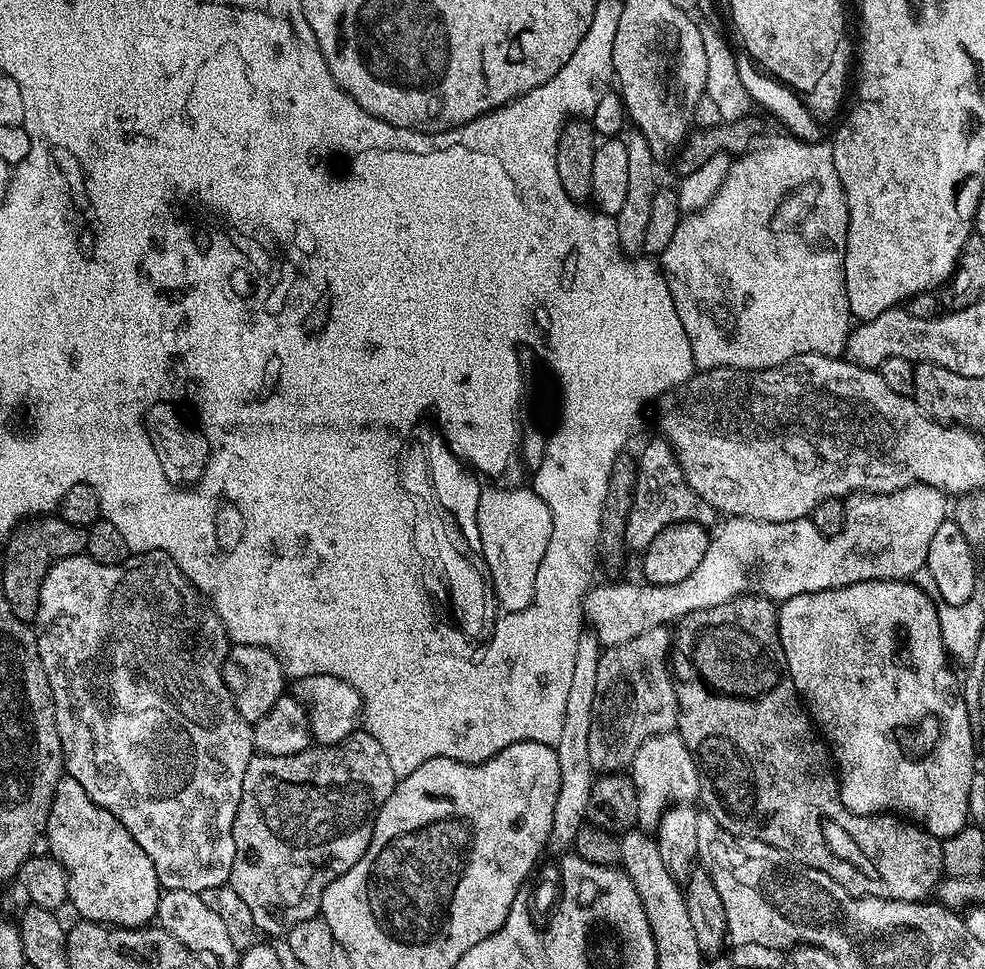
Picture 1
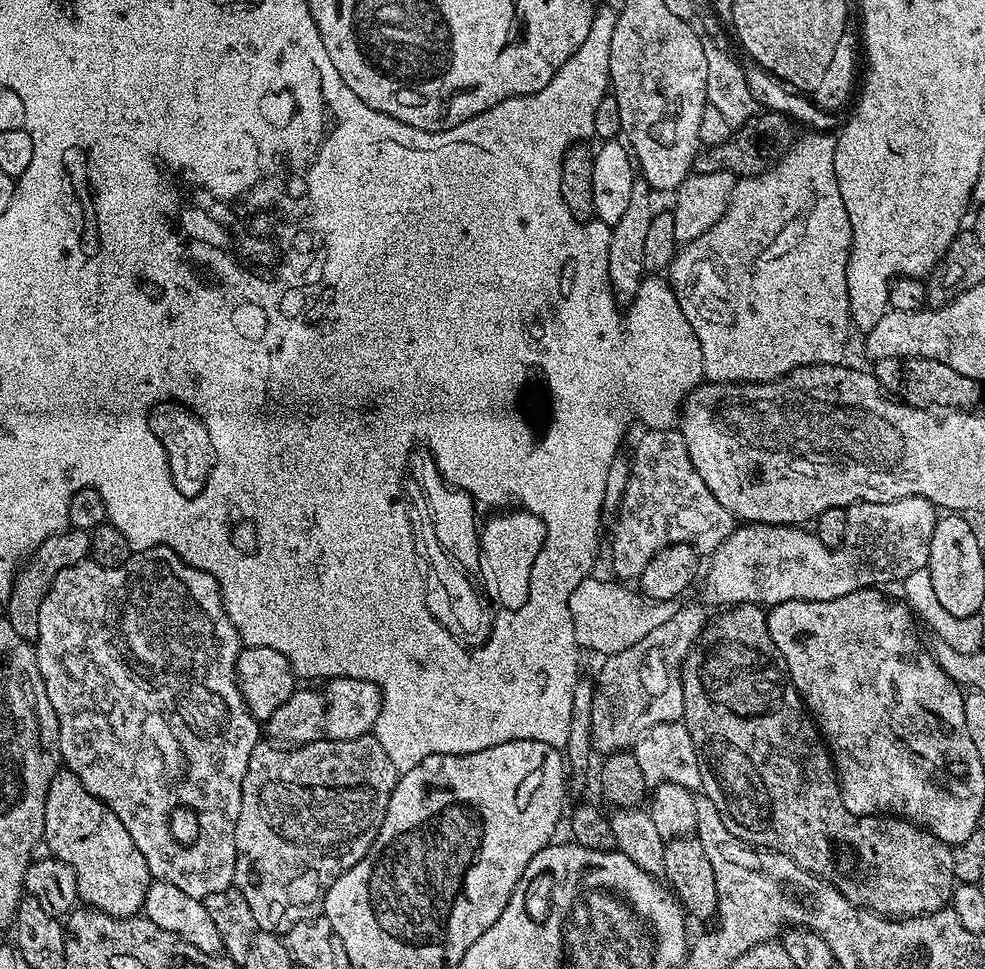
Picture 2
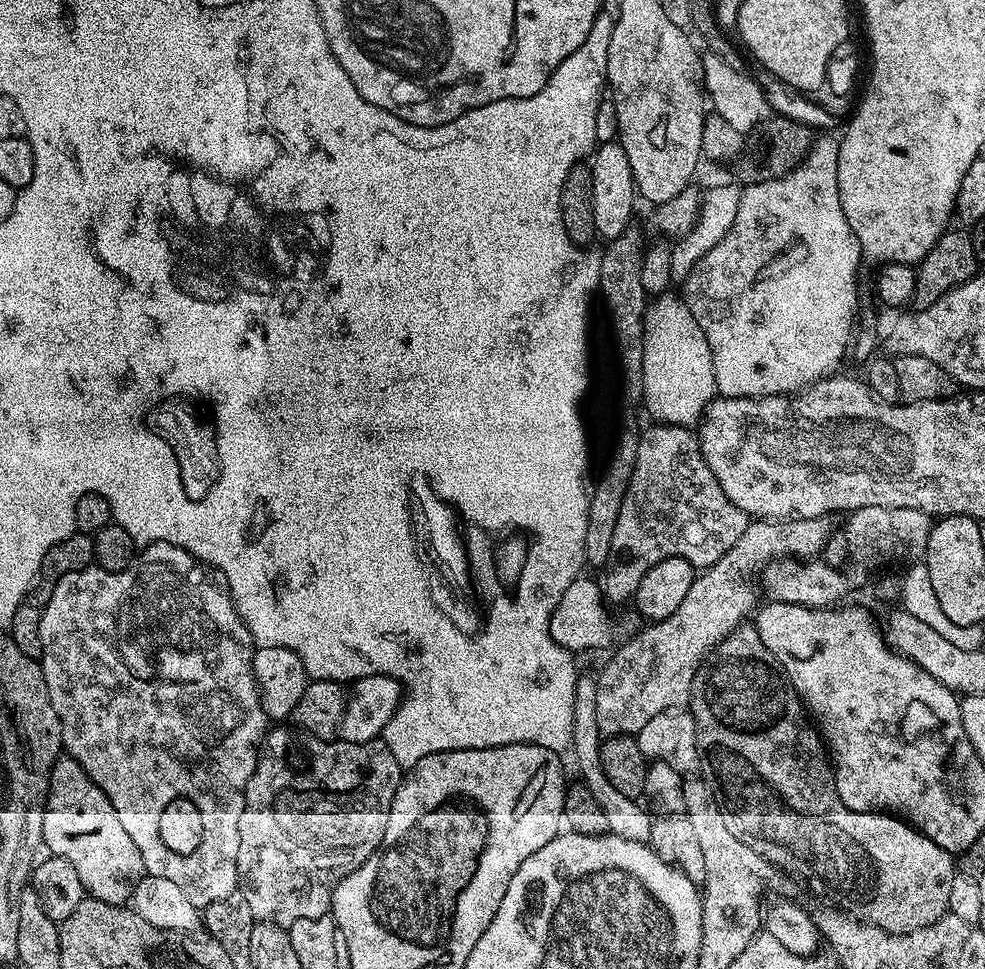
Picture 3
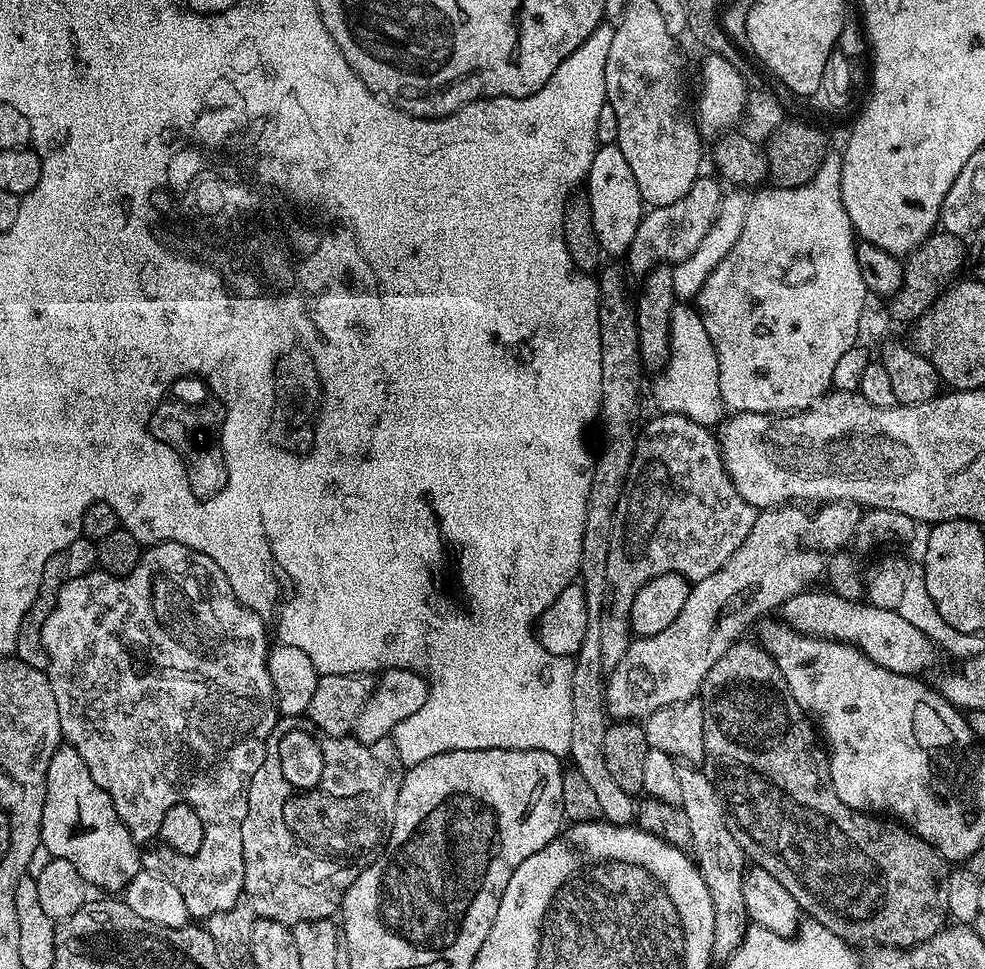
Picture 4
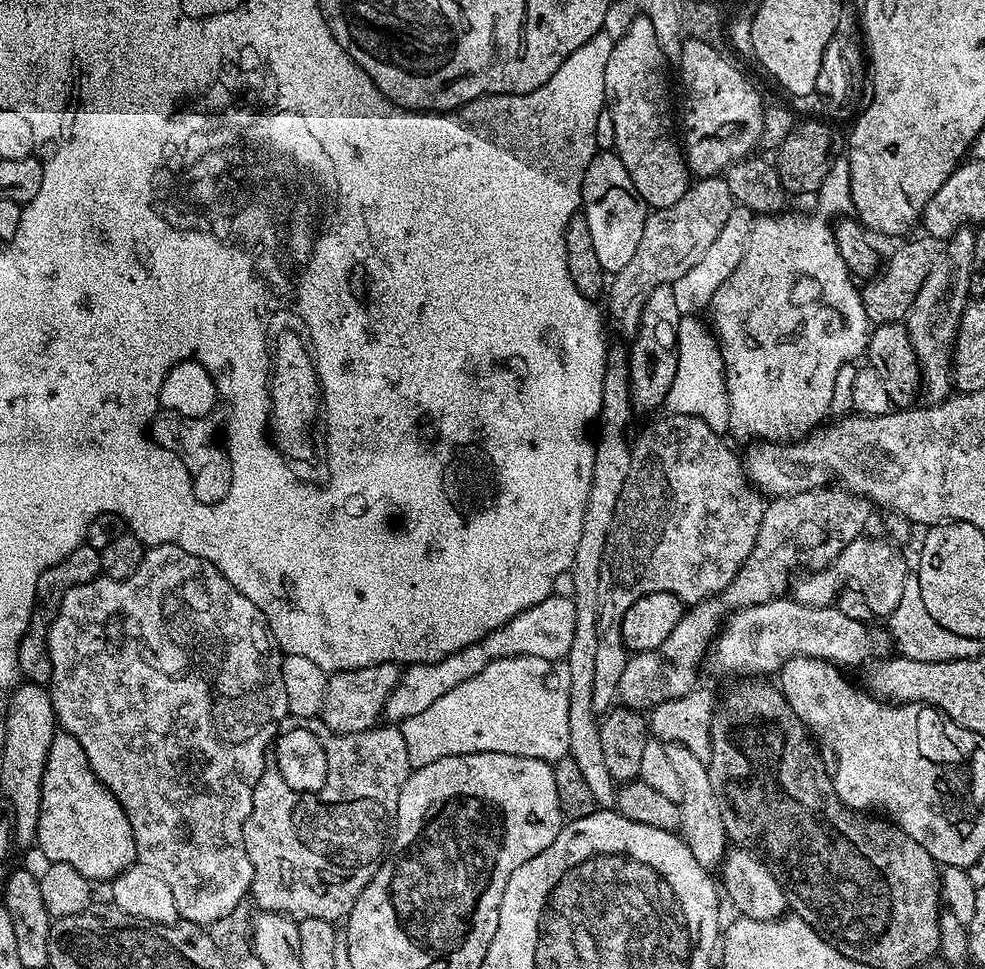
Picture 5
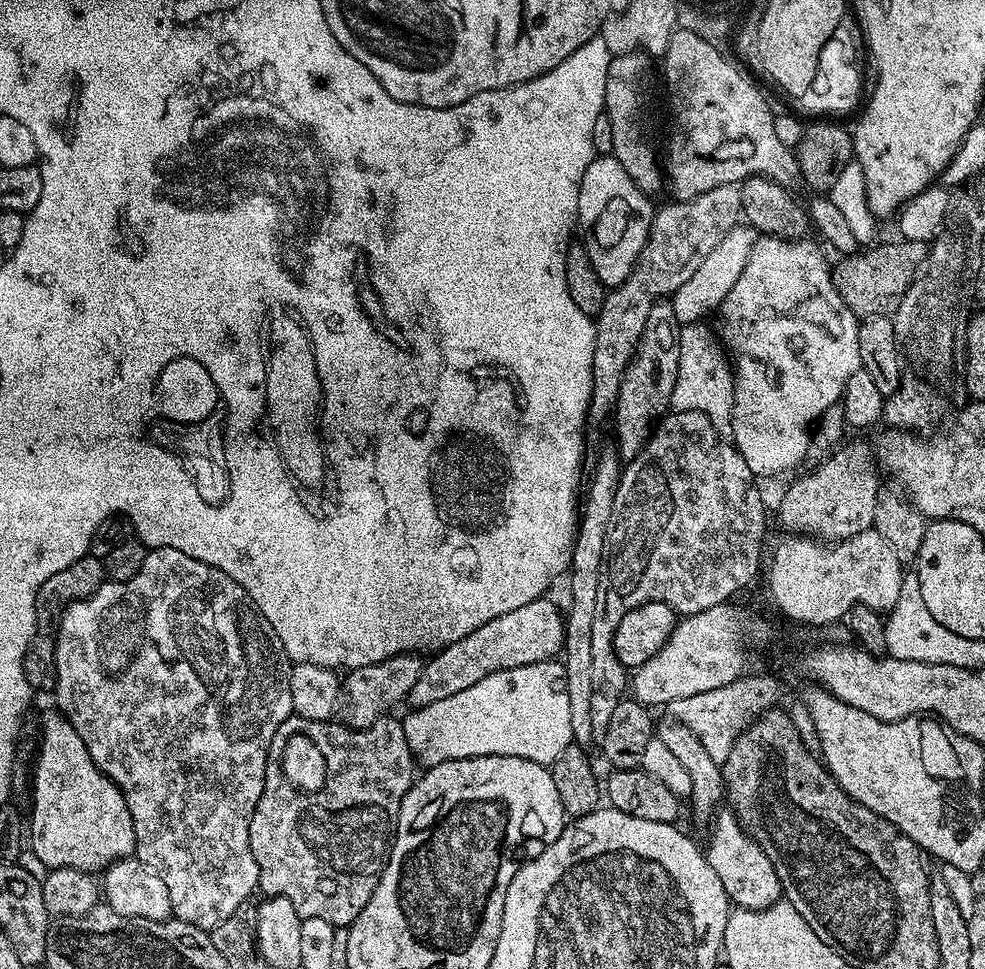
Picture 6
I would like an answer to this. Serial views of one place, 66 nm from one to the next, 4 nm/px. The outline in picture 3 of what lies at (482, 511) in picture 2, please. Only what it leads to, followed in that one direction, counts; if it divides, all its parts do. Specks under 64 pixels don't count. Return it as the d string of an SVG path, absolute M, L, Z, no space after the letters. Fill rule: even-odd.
M424 474L424 484L428 484L428 492L436 496L436 500L452 516L452 532L456 532L456 544L460 544L460 556L464 556L464 580L468 580L468 600L472 600L472 608L476 608L476 636L483 638L488 632L488 623L492 620L492 608L500 604L500 600L514 602L520 596L520 583L524 580L524 568L528 568L528 559L532 556L532 548L536 548L536 532L525 524L520 528L484 528L484 524L476 524L476 520L468 520L464 516L464 508L456 504L456 500L448 500L448 496L440 496L440 488ZM512 540L520 540L524 544L524 564L520 564L520 572L512 576L512 580L504 580L500 576L500 552L512 544Z

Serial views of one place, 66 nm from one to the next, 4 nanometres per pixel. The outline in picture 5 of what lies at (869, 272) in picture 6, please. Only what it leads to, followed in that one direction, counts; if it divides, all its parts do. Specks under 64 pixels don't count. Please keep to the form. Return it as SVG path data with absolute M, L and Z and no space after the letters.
M920 234L917 240L904 244L892 257L883 261L882 267L871 280L863 285L860 297L869 321L873 325L895 324L908 315L908 307L914 302L918 290L930 274L932 267L944 254L945 241L927 234Z

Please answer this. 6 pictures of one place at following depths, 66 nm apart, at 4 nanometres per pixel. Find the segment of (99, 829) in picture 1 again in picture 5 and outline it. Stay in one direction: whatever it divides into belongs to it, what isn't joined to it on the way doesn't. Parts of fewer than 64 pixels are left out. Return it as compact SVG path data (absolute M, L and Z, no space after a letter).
M57 731L42 774L36 844L45 861L74 866L78 874L93 882L111 882L137 863L134 830L118 798L87 766L86 750L78 746L78 738Z

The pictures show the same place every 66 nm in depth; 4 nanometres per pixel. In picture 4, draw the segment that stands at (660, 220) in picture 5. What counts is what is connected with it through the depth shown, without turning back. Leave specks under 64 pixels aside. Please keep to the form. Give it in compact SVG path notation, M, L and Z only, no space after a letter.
M704 174L696 179L690 190L686 190L686 194L682 194L682 198L678 198L678 202L670 202L670 206L648 208L640 220L638 230L634 230L634 242L626 253L627 267L632 267L639 274L647 274L669 262L673 265L681 264L690 258L714 225L722 199L720 187L722 184L719 179L711 180Z

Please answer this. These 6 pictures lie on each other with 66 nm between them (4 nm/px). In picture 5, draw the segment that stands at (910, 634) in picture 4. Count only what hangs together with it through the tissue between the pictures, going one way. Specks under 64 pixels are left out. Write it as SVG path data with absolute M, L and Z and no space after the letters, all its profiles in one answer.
M777 598L766 602L765 604L759 604L758 606L750 606L749 608L739 609L725 619L711 649L710 649L710 664L712 660L712 668L716 672L733 672L736 678L743 676L752 676L755 674L768 674L764 672L772 672L772 674L779 673L780 667L784 665L786 661L795 656L813 656L819 660L829 661L837 666L845 666L844 664L860 664L863 665L865 662L876 662L881 658L887 657L889 653L893 651L894 645L892 643L892 637L887 627L880 626L875 628L875 623L865 622L862 620L855 620L849 618L846 614L842 614L842 610L838 606L829 606L827 608L815 608L814 606L806 606L800 604L795 598Z

